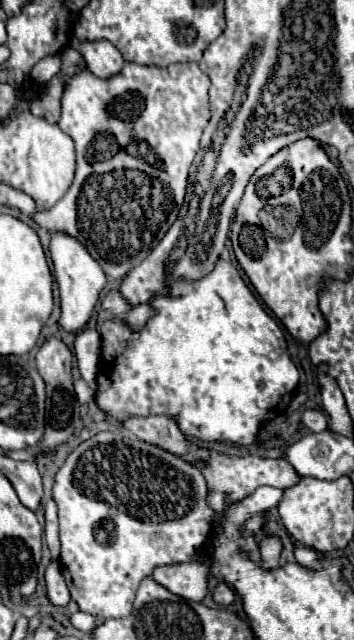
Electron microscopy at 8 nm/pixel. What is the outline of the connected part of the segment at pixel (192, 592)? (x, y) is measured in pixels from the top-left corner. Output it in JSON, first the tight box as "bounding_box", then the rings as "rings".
{"bounding_box":[151,560,213,602],"rings":[[[199,560],[187,562],[187,564],[177,564],[177,566],[159,566],[151,574],[151,578],[165,590],[169,590],[185,600],[193,600],[193,602],[201,602],[211,592],[211,582],[213,582],[213,576],[209,576],[209,566]]]}

